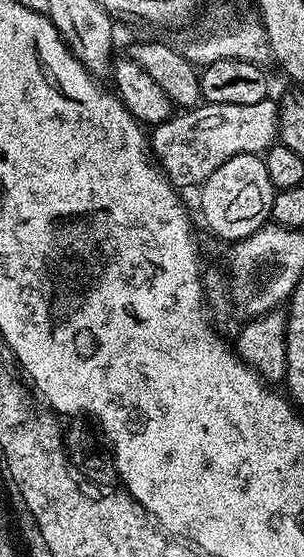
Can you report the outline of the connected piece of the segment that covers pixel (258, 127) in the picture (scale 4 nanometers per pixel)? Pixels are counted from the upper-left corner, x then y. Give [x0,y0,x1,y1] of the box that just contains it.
[150,100,280,188]

